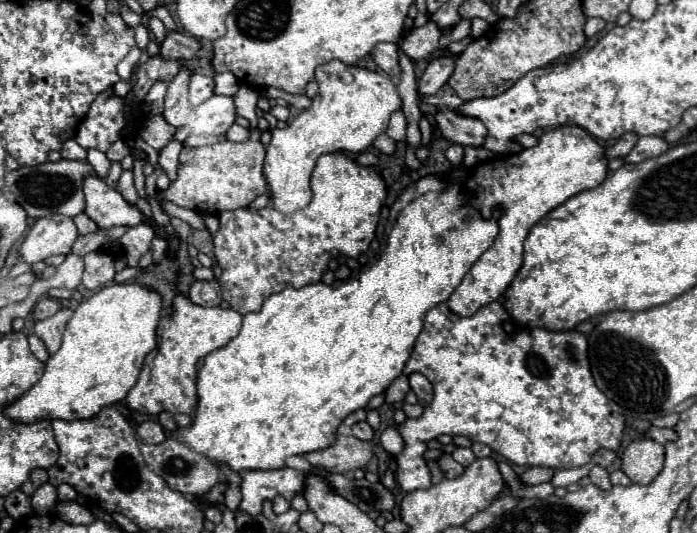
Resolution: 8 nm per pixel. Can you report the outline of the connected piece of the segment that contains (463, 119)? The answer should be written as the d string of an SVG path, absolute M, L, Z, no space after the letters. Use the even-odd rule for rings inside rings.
M453 109L437 111L435 121L437 121L441 135L445 135L445 139L459 143L463 147L467 147L467 145L479 147L479 145L483 145L483 139L487 135L487 127L479 119L463 115Z

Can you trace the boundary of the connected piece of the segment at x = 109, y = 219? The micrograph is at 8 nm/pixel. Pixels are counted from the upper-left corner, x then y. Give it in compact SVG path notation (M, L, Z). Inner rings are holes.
M87 175L83 181L85 213L101 227L111 229L115 225L137 225L143 215L137 207L131 207L113 187L95 175Z

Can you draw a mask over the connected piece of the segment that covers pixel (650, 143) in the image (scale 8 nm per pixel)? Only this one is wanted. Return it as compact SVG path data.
M639 137L637 145L631 149L631 153L625 157L627 163L641 163L643 159L655 159L655 155L663 155L669 145L661 137Z

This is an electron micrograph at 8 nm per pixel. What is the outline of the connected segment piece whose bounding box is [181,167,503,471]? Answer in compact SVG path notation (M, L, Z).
M455 167L451 169L447 175L425 175L419 181L411 183L409 187L403 189L403 193L397 197L397 201L391 207L391 218L387 223L385 235L381 239L378 254L371 259L363 269L351 273L347 279L337 281L337 283L311 283L307 287L301 287L297 291L293 291L291 285L287 285L281 293L273 293L261 307L261 311L257 313L247 313L243 317L243 327L239 331L239 335L235 339L231 339L225 347L219 347L215 351L211 351L205 357L205 365L199 369L197 375L197 395L199 395L199 405L197 405L197 413L193 417L191 427L181 431L181 439L185 441L187 447L203 453L205 457L209 457L215 463L227 463L233 471L245 471L245 469L281 469L285 465L285 457L289 455L303 455L303 453L311 453L317 449L325 449L329 445L335 443L335 431L339 427L339 423L353 411L365 407L369 403L369 399L373 395L383 393L389 383L401 375L413 347L415 347L415 339L423 329L423 317L429 309L433 309L435 305L443 303L449 299L449 295L455 291L455 287L461 283L463 275L471 269L471 265L483 255L483 251L487 251L487 247L491 247L491 243L495 241L497 233L499 233L499 217L503 213L503 209L493 209L493 215L489 219L485 219L481 215L481 211L477 211L471 203L469 203L469 195L463 193L463 179L465 179L467 169L465 167Z

